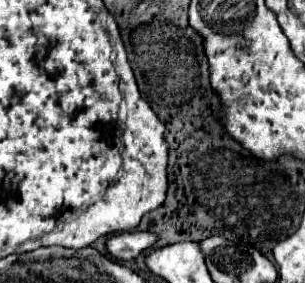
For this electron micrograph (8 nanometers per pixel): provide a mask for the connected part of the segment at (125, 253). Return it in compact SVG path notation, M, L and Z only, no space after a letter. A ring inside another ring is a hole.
M128 231L128 233L118 233L108 237L108 251L114 259L120 261L132 261L136 259L142 251L150 249L158 241L158 235L146 233L146 231Z

